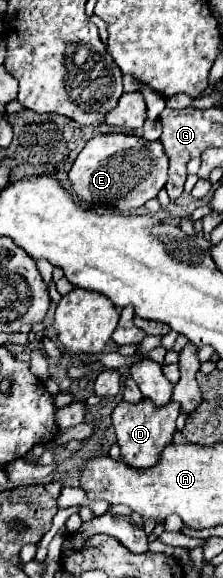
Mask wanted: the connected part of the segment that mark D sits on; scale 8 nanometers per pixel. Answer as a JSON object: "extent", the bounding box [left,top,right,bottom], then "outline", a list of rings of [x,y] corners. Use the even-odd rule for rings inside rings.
{"extent":[112,399,180,469],"outline":[[[146,399],[144,403],[138,403],[138,405],[130,405],[126,401],[116,405],[116,409],[112,411],[112,423],[116,429],[116,437],[118,437],[124,463],[134,469],[154,467],[160,461],[162,449],[170,445],[174,439],[178,413],[180,413],[180,407],[176,407],[174,401],[168,407],[160,407],[160,411],[156,411],[156,407],[152,407],[152,403],[148,403]]]}

